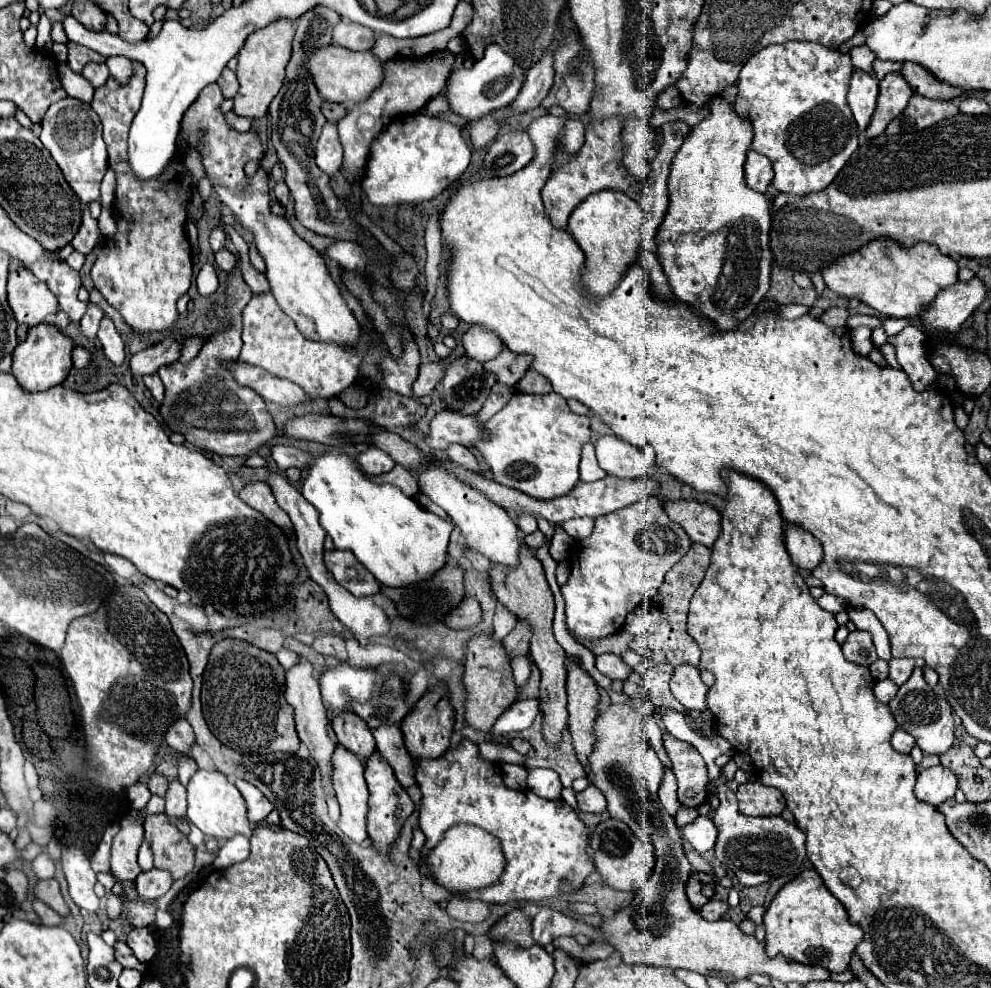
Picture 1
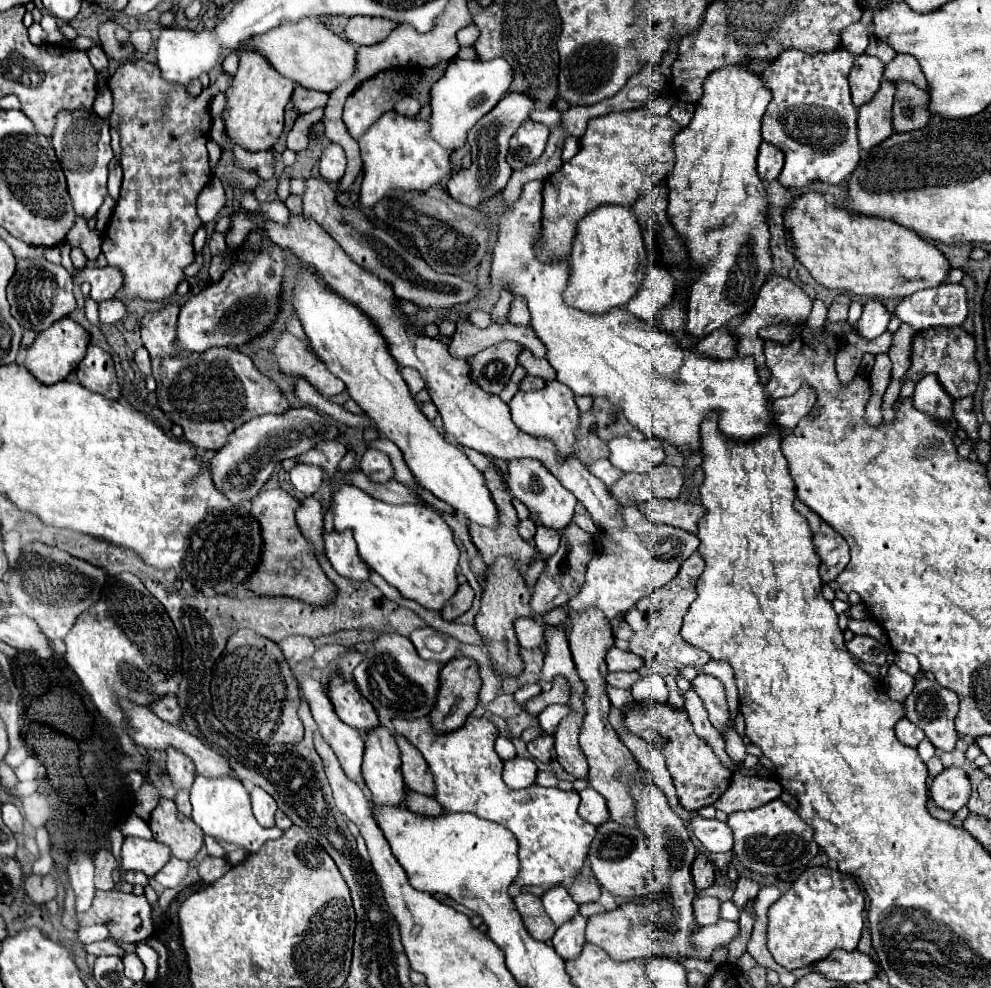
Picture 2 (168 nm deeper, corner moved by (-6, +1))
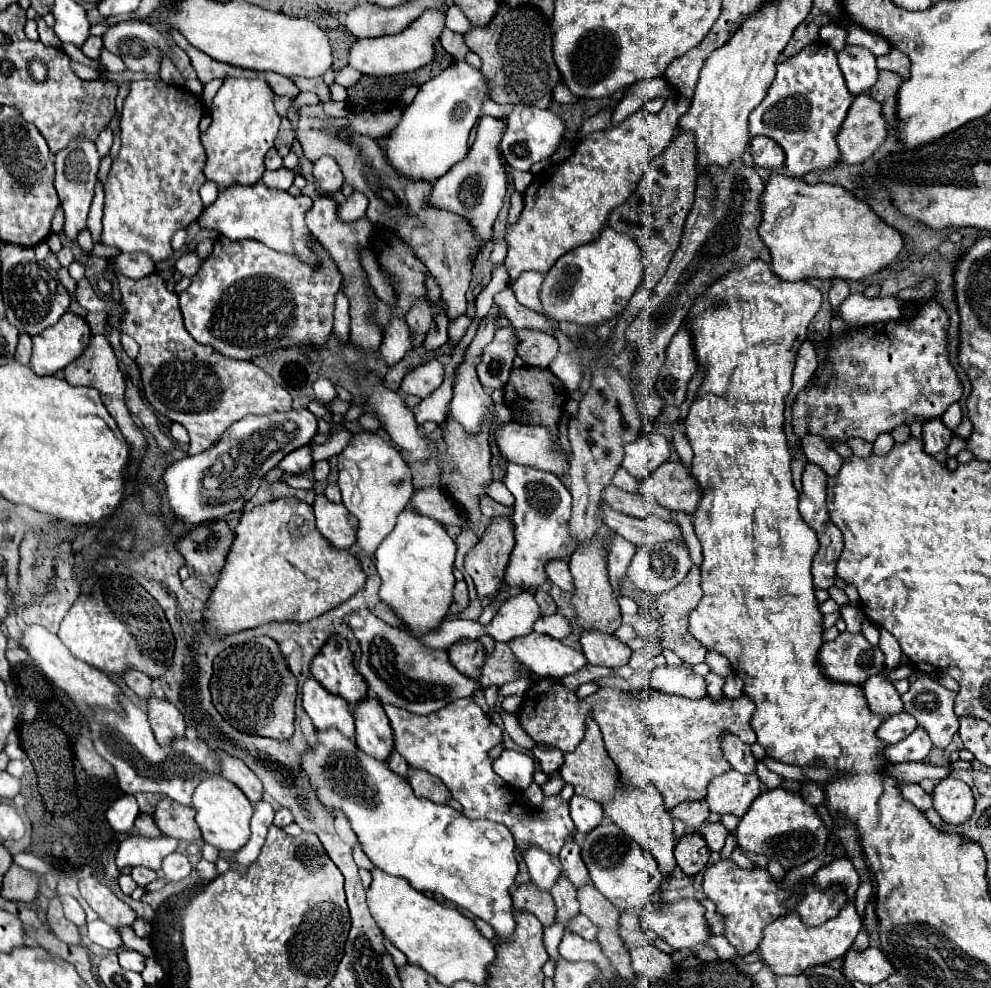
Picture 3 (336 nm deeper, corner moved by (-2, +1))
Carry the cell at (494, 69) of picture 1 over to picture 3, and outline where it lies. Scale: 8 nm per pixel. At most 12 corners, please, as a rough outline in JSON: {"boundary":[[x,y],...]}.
{"boundary":[[456,62],[388,132],[394,170],[436,182],[468,154],[488,98]]}

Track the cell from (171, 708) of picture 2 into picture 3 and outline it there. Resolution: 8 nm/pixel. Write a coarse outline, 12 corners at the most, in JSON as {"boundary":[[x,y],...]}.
{"boundary":[[138,670],[122,680],[142,700],[152,696],[152,680]]}

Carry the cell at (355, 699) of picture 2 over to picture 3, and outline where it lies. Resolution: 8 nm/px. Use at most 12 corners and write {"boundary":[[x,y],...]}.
{"boundary":[[344,636],[310,662],[312,676],[350,706],[368,696]]}

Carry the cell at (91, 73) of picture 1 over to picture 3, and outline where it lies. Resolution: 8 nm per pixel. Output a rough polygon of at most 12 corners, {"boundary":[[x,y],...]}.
{"boundary":[[90,36],[84,52],[98,58],[104,46],[102,36]]}

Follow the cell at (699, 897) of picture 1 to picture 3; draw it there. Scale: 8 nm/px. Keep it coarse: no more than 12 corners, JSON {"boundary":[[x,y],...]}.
{"boundary":[[700,834],[680,836],[674,848],[678,866],[696,874],[710,850]]}

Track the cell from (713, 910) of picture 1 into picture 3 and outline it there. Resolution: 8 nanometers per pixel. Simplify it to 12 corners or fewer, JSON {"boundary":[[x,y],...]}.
{"boundary":[[652,896],[644,928],[672,948],[714,954],[704,906]]}

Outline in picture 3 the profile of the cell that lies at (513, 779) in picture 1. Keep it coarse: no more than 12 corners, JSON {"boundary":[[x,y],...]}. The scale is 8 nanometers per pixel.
{"boundary":[[504,748],[494,772],[512,788],[532,784],[534,760]]}

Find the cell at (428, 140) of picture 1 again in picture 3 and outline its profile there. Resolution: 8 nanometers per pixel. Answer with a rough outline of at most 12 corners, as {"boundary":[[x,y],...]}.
{"boundary":[[352,192],[336,206],[340,222],[354,222],[366,214],[368,198]]}

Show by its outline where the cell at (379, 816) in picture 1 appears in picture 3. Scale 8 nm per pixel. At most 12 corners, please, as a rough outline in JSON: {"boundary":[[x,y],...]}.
{"boundary":[[376,698],[352,708],[356,744],[388,760],[394,740],[390,720]]}

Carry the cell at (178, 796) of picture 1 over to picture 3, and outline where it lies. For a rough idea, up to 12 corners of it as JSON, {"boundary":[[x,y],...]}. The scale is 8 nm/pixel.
{"boundary":[[148,698],[148,722],[162,746],[184,736],[184,716],[168,698]]}

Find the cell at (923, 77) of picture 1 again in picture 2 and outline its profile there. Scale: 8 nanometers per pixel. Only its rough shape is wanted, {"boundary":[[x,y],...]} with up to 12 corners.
{"boundary":[[896,54],[886,64],[884,80],[912,82],[928,90],[918,60]]}

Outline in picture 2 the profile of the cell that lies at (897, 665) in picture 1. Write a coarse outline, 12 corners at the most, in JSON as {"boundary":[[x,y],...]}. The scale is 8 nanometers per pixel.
{"boundary":[[898,652],[894,658],[902,672],[920,674],[920,662],[914,654]]}

